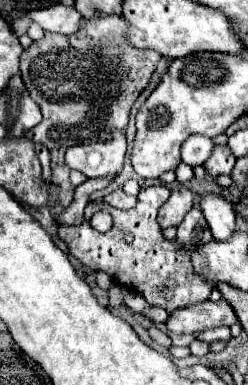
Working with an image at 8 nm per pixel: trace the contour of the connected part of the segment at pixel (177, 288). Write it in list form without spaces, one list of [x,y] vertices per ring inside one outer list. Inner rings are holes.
[[[146,186],[138,192],[138,202],[136,208],[132,210],[118,210],[104,202],[100,204],[90,202],[84,212],[86,218],[90,218],[96,210],[108,210],[114,218],[114,226],[106,234],[100,234],[86,220],[80,226],[60,226],[58,236],[68,244],[70,254],[78,258],[84,266],[106,272],[116,284],[126,286],[128,290],[144,296],[148,304],[158,304],[164,310],[174,312],[176,308],[182,308],[186,304],[204,302],[208,300],[214,288],[212,282],[204,282],[200,276],[194,274],[190,264],[190,252],[178,246],[176,240],[166,240],[162,228],[156,222],[158,208],[168,200],[168,196],[170,196],[168,186]],[[126,232],[134,236],[132,242],[124,240]],[[188,268],[190,268],[190,276],[188,276]],[[162,286],[166,288],[166,294],[158,292],[158,288]]]

